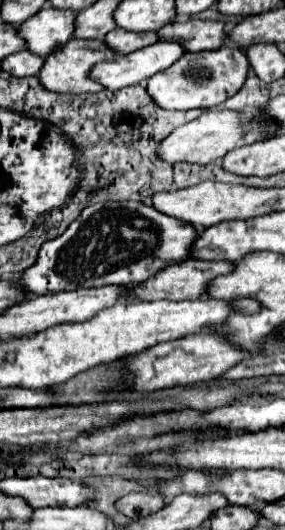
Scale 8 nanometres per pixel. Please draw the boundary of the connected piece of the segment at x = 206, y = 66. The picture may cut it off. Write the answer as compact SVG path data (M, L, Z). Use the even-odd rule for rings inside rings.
M225 44L217 50L205 52L185 52L173 66L161 70L145 82L147 94L153 102L165 110L193 110L193 108L211 108L233 94L237 94L245 82L249 70L247 56L241 48Z

